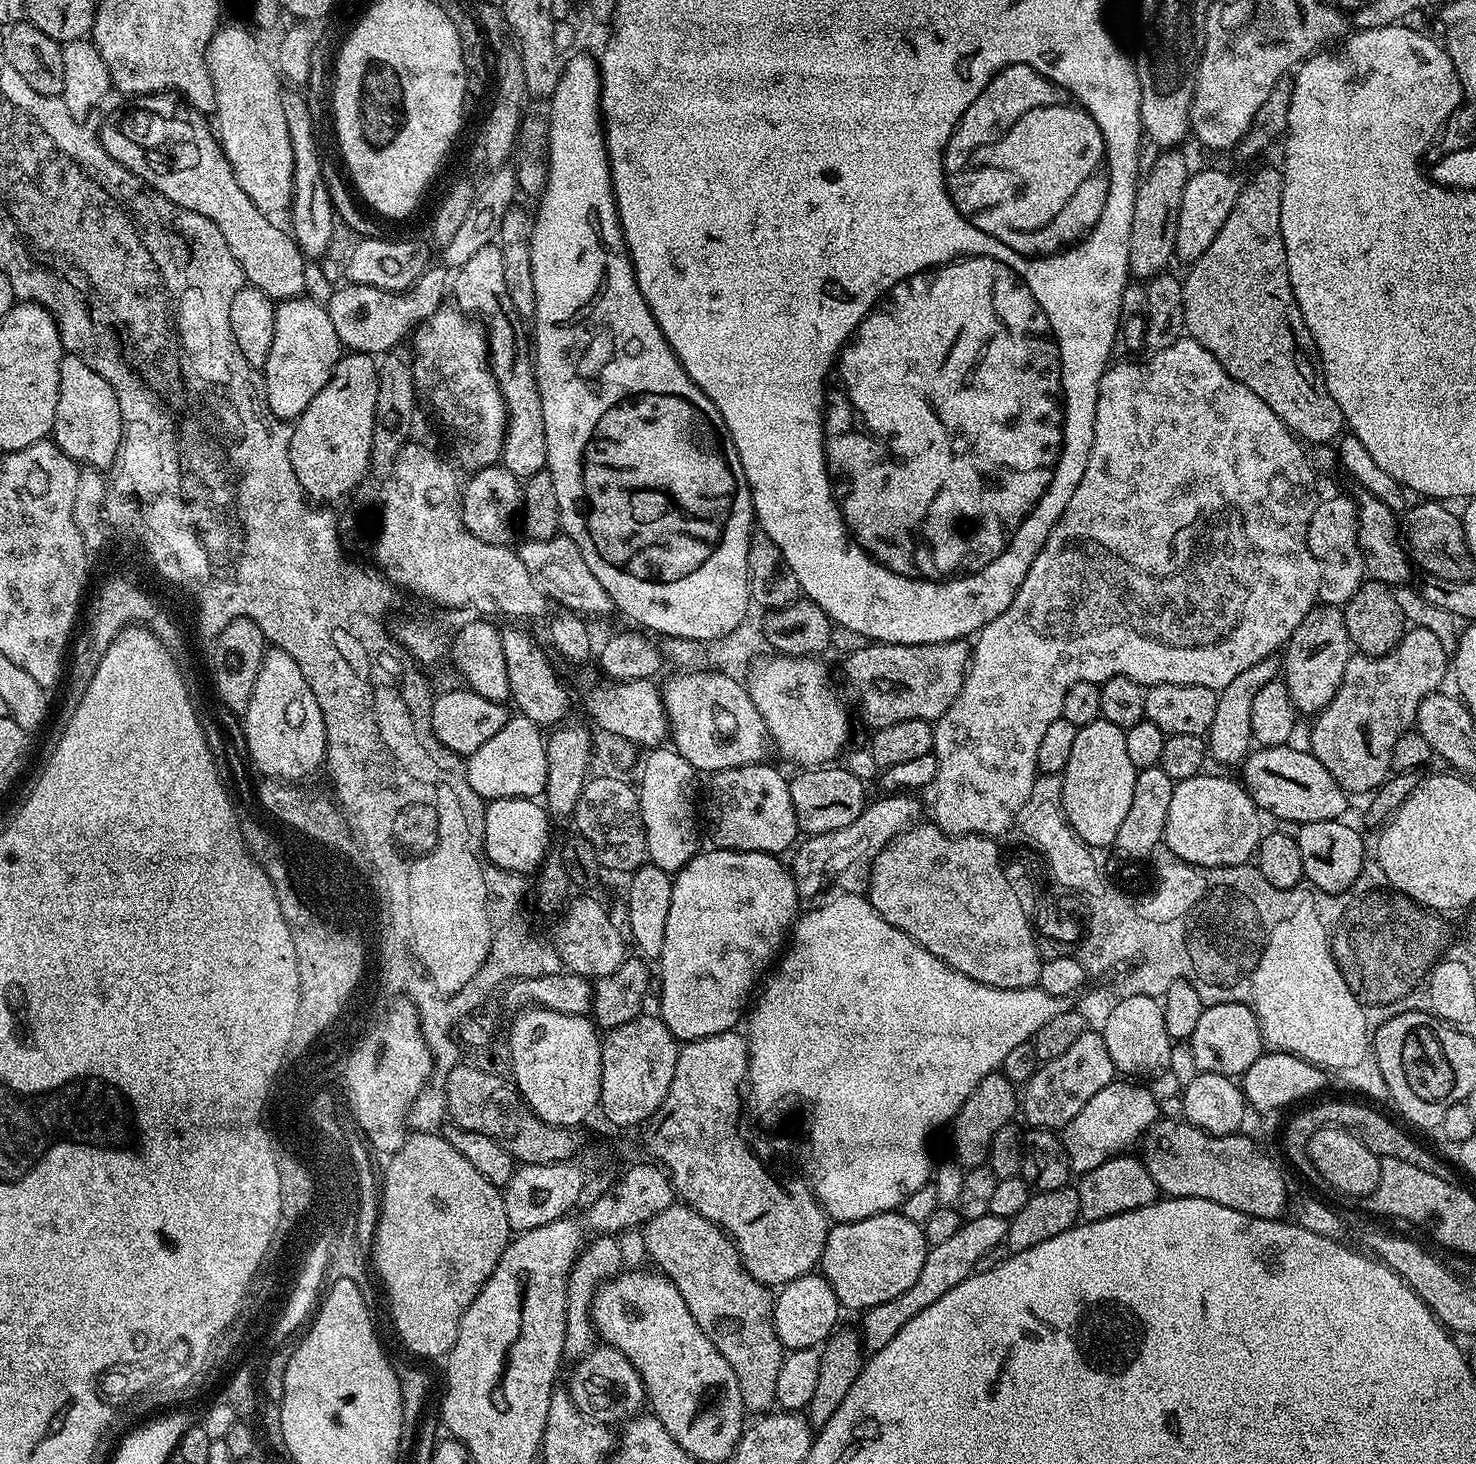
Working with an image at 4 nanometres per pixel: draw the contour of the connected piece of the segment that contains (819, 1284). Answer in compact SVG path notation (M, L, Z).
M822 1274L799 1276L797 1280L783 1285L774 1296L772 1306L774 1330L778 1334L780 1345L786 1350L816 1348L823 1345L837 1327L836 1319L840 1315L842 1315L840 1303L836 1301L830 1282Z

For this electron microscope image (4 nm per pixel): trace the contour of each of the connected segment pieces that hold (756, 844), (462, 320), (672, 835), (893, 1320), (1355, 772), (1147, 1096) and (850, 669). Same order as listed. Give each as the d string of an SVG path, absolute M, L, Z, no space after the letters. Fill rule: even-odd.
M761 762L711 773L709 780L712 781L708 793L702 796L702 820L708 823L706 836L715 847L784 854L780 852L787 853L797 843L796 815L794 802L790 802L787 775L771 768L768 762Z
M442 307L415 329L411 337L412 354L410 353L416 391L423 399L424 396L428 399L433 414L440 419L441 426L452 435L456 456L468 470L488 468L503 457L504 431L508 425L508 411L488 358L488 337L475 326L477 327L473 317L461 312L459 308Z
M661 746L659 748L653 748L647 753L648 756L644 760L644 769L640 772L640 784L638 783L638 791L640 794L640 809L642 810L642 822L646 826L646 842L648 843L648 860L654 866L658 866L662 870L666 870L670 874L675 874L680 869L685 868L689 862L692 861L692 857L696 855L698 851L698 845L700 836L702 840L702 832L696 829L696 820L698 824L698 792L696 796L696 779L698 779L698 773L694 766L690 766L690 762L686 762L686 758L682 758L680 754L676 752L676 749L671 746Z
M983 1216L973 1220L964 1220L960 1228L952 1237L942 1242L938 1246L931 1246L926 1254L926 1262L922 1262L922 1270L918 1273L918 1279L914 1281L914 1286L906 1290L906 1294L898 1294L890 1302L882 1302L878 1306L867 1309L863 1313L864 1321L858 1326L859 1335L862 1337L863 1347L869 1353L882 1350L914 1314L922 1314L933 1302L938 1302L942 1294L954 1290L963 1280L973 1275L978 1258L986 1254L986 1250L994 1250L994 1246L1004 1244L1008 1235L1008 1221L997 1216Z
M1409 627L1399 642L1381 656L1365 656L1353 654L1346 662L1346 670L1342 674L1342 682L1334 694L1334 698L1315 717L1312 724L1312 745L1310 751L1326 770L1330 770L1330 778L1338 782L1345 794L1365 792L1371 794L1388 779L1391 768L1391 754L1398 738L1409 731L1416 723L1418 706L1422 698L1437 691L1440 684L1450 672L1450 656L1442 650L1442 644L1430 630Z
M1117 1078L1110 1086L1098 1090L1075 1118L1070 1118L1062 1130L1062 1139L1073 1173L1094 1170L1094 1166L1102 1166L1102 1162L1127 1153L1143 1141L1145 1132L1158 1119L1158 1098L1140 1084L1143 1083Z
M967 639L951 640L950 642L938 642L937 644L881 644L879 642L868 642L863 645L857 652L852 652L844 660L844 676L848 679L848 688L852 691L852 696L856 699L856 704L860 707L860 716L869 724L869 729L875 730L882 726L894 726L894 722L906 722L907 720L927 720L935 722L939 720L946 710L958 698L958 694L964 685L964 679L968 673L968 661L972 659L972 649Z

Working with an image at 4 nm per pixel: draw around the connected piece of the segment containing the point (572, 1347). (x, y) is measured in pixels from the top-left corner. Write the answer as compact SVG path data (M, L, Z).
M600 1234L595 1237L592 1245L581 1247L580 1255L572 1263L568 1275L568 1301L566 1302L566 1338L564 1339L565 1357L572 1362L579 1362L588 1355L597 1339L595 1327L592 1323L592 1300L596 1297L596 1289L614 1276L620 1275L624 1264L624 1252L615 1235Z

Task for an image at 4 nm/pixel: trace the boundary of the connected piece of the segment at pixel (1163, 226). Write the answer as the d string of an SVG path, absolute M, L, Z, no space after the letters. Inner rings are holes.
M1180 150L1161 151L1160 157L1154 162L1154 170L1144 176L1136 190L1134 198L1134 218L1130 222L1130 258L1129 273L1137 281L1147 282L1160 275L1169 267L1168 259L1173 259L1176 250L1176 235L1178 234L1178 210L1182 210L1182 190L1186 190L1186 182L1190 175L1188 160Z

